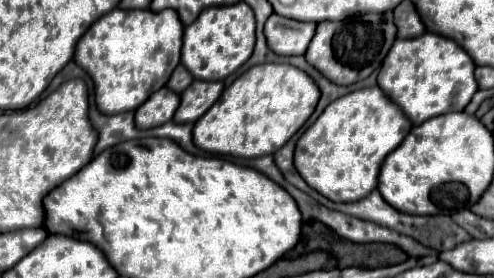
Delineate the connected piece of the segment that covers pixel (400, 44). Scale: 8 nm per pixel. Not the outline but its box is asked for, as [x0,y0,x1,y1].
[378,31,478,125]

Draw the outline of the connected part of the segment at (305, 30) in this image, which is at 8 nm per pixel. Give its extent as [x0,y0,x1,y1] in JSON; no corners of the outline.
[264,13,316,55]

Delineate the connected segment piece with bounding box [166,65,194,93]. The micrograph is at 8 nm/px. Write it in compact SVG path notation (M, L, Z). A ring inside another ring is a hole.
M178 65L178 67L174 69L174 73L172 73L172 77L168 79L166 87L170 87L170 89L176 91L176 93L182 93L182 91L184 91L182 87L188 87L192 81L194 81L194 77L188 73L188 69L186 69L184 65Z

